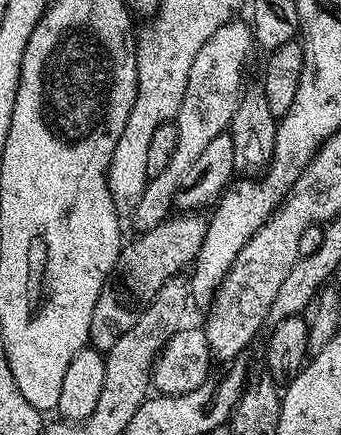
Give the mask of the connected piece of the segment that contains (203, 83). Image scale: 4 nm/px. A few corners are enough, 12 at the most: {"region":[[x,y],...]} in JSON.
{"region":[[230,20],[193,58],[177,150],[129,214],[136,233],[172,215],[189,166],[224,135],[256,47]]}

